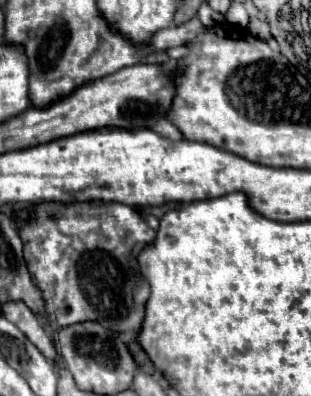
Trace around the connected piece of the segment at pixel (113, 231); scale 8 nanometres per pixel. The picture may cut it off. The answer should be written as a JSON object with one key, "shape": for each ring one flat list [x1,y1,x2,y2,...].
{"shape":[[48,203,36,205,32,221,18,227,28,271,44,293,52,327,96,321,114,333,140,331,150,285,136,267,136,255,156,233,136,209,122,203]]}

